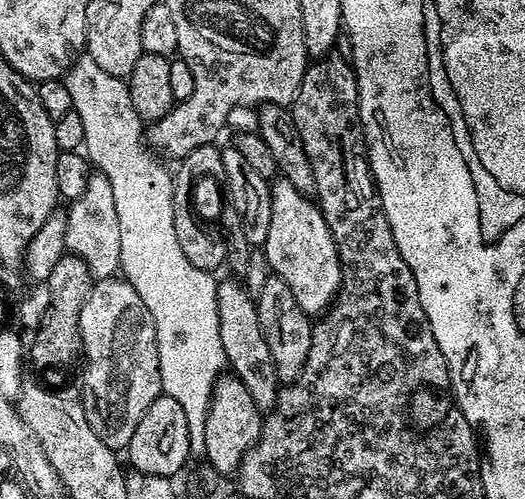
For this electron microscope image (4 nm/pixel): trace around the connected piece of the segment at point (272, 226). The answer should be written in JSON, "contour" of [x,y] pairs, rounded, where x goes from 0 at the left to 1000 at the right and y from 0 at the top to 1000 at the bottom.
{"contour":[[[537,353],[516,365],[516,399],[520,401],[520,433],[512,439],[512,473],[497,495],[509,517],[514,547],[526,557],[543,561],[558,585],[558,601],[573,613],[589,633],[608,633],[638,603],[646,587],[646,571],[653,559],[653,537],[646,529],[646,507],[638,495],[634,473],[627,465],[627,449],[619,449],[619,433],[606,411],[590,395],[579,393],[550,369],[550,361]]]}

